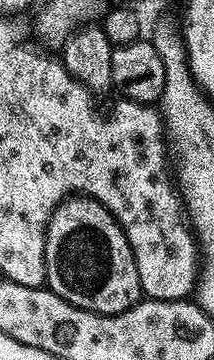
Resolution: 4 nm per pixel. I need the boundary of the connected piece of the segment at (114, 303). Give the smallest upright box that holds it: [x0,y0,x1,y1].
[44,225,143,313]

